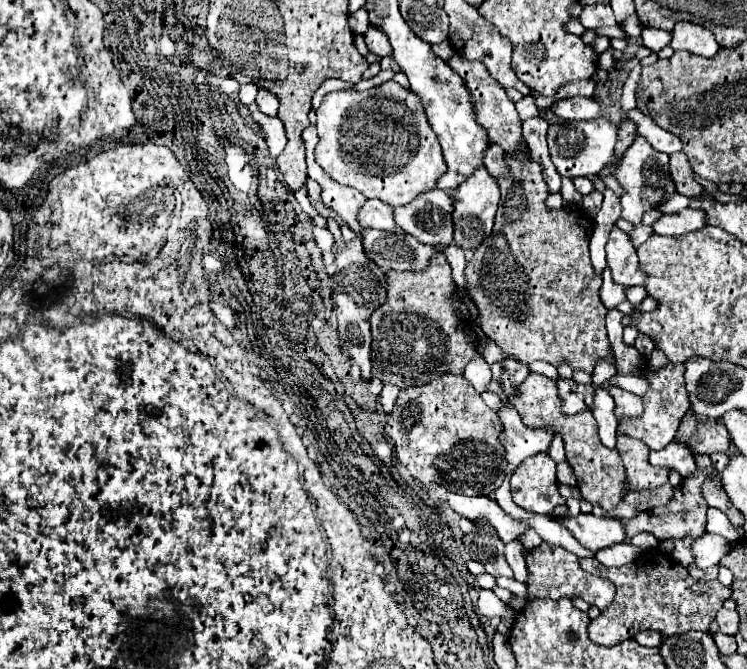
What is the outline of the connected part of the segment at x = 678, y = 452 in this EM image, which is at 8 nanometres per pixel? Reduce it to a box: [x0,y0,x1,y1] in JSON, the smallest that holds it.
[650,442,696,476]

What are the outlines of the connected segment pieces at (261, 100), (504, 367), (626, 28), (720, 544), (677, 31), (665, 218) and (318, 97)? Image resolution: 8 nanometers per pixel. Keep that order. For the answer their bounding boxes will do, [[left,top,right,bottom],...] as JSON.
[[254,90,280,116],[492,358,528,394],[618,16,642,38],[694,534,730,568],[668,22,720,58],[652,208,704,236],[312,80,354,110]]

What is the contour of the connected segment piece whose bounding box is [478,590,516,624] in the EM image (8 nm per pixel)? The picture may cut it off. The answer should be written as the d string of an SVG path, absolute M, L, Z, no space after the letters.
M480 590L480 598L478 598L478 610L482 616L486 618L494 618L494 616L502 616L502 620L510 622L516 618L516 612L512 608L508 608L500 598L494 596L492 590Z

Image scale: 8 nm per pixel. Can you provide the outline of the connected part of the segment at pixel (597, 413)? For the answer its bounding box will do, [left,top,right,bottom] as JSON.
[592,390,618,448]

